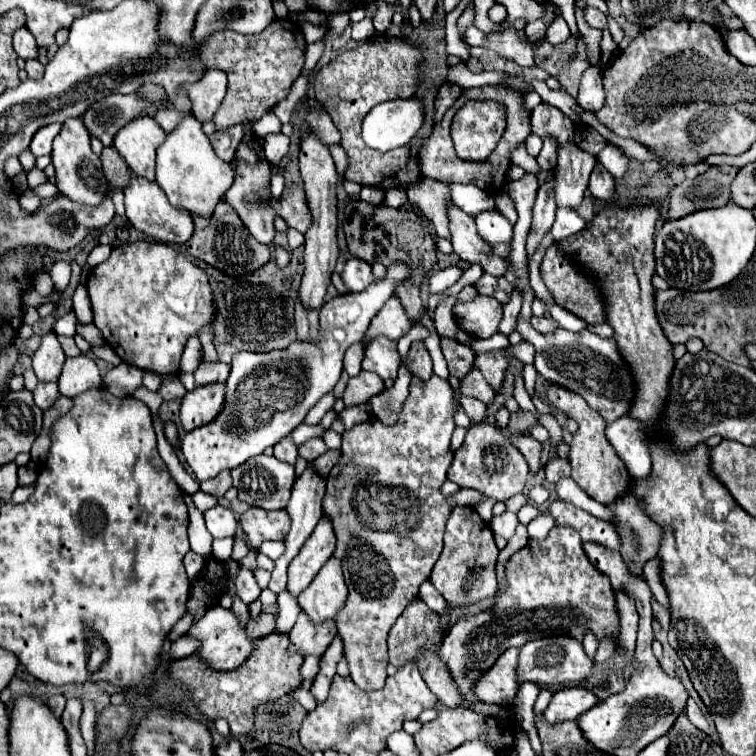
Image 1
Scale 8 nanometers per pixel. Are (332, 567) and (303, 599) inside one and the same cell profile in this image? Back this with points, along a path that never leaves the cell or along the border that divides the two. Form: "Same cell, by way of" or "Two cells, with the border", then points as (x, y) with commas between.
Same cell, by way of (317, 586)

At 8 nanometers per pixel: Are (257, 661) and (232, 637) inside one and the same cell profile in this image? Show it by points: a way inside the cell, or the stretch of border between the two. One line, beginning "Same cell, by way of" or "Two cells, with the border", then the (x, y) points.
Two cells, with the border (194, 655), (205, 664), (205, 667), (213, 671), (232, 671), (239, 668), (246, 661), (249, 653), (252, 653), (253, 639), (269, 636), (273, 633)

